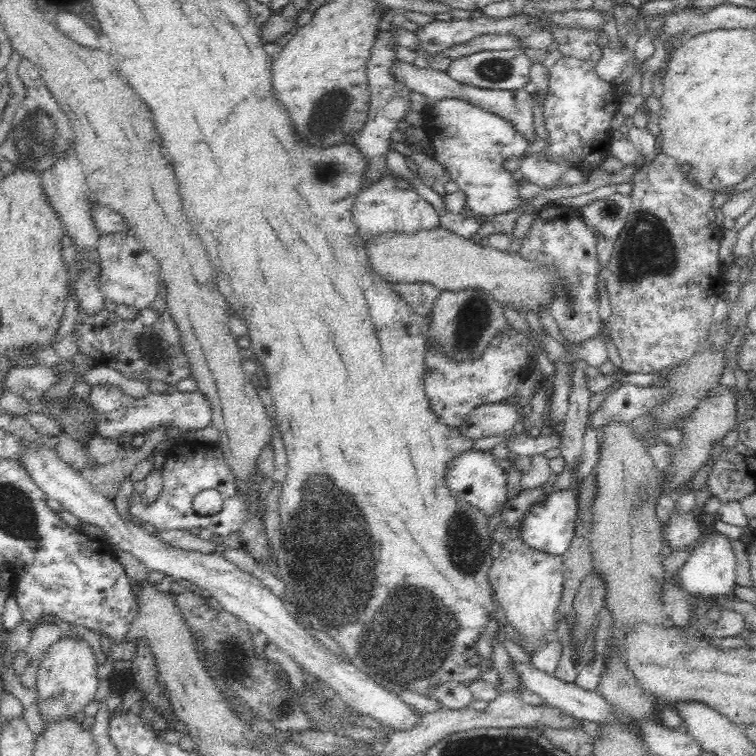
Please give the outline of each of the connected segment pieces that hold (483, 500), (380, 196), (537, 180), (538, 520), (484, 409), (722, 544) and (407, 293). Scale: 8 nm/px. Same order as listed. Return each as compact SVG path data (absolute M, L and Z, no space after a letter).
M466 450L456 454L445 472L445 487L458 500L467 502L475 506L480 512L486 515L486 519L491 519L494 514L502 511L504 504L509 500L506 491L508 482L508 472L497 462L497 457L491 450Z
M392 172L384 173L377 181L366 181L356 195L353 206L353 223L362 240L368 241L380 234L416 234L418 230L426 230L439 226L438 211L425 199L418 195L413 188L404 190L398 188L398 177Z
M538 153L519 157L518 163L525 182L533 182L543 190L560 186L558 177L563 173L564 168L558 163L549 161Z
M571 486L558 492L554 491L549 494L543 501L534 503L525 516L520 529L520 538L522 542L532 550L563 555L569 548L575 534L575 521L577 510L574 506L574 498L578 491L574 491Z
M486 403L470 412L460 430L463 436L471 439L513 433L522 415L515 403Z
M714 530L694 544L685 563L676 574L687 594L714 597L733 592L736 585L736 554L730 540L728 535L725 536L718 530Z
M392 282L395 291L412 306L420 317L432 310L440 289L432 283L422 282Z

